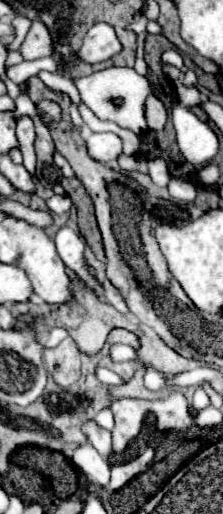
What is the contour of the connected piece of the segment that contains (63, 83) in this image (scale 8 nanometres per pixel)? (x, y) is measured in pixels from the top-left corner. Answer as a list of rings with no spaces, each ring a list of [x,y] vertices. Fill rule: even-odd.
[[[41,71],[37,75],[49,88],[54,91],[67,93],[71,101],[78,105],[81,101],[79,91],[73,84],[73,81],[66,75],[52,74],[47,71]]]

